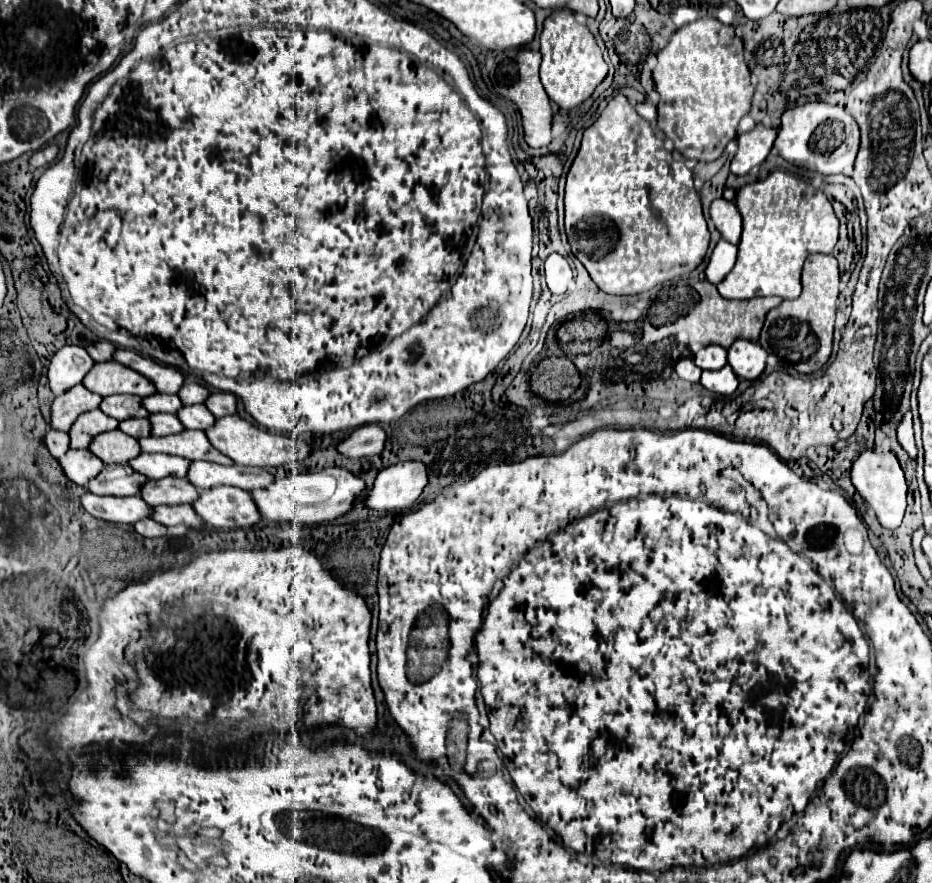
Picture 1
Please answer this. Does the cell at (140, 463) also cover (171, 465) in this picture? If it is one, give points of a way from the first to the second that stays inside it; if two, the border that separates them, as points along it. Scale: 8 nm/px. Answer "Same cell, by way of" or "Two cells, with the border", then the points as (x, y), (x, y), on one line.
Same cell, by way of (148, 464)

